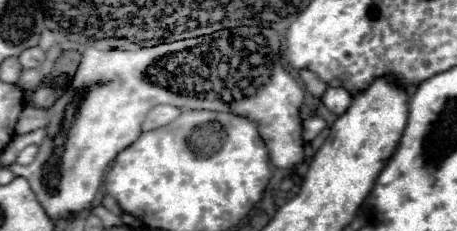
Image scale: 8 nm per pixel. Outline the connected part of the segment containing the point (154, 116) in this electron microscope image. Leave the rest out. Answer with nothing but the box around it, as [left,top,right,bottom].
[142,104,182,132]

